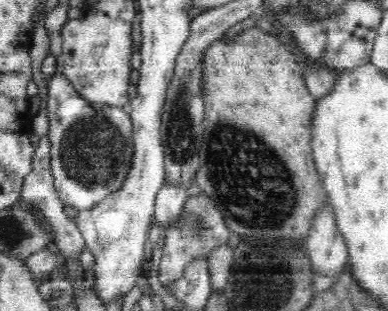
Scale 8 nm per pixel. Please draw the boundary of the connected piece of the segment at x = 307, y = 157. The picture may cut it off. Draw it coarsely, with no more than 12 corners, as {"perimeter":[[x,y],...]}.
{"perimeter":[[259,27],[201,55],[196,181],[241,240],[307,239],[317,98]]}

